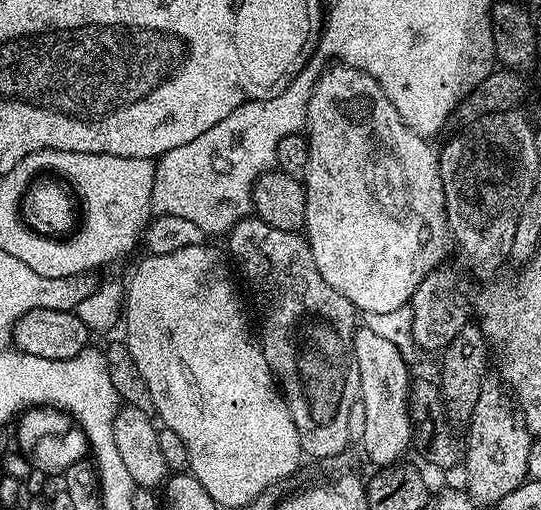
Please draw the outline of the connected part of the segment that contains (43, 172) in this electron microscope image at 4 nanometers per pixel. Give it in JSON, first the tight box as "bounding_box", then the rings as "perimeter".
{"bounding_box":[16,167,92,244],"perimeter":[[[41,167],[29,175],[17,195],[16,219],[25,232],[37,239],[53,244],[72,243],[88,224],[91,204],[92,195],[82,180],[68,176],[62,169]]]}

